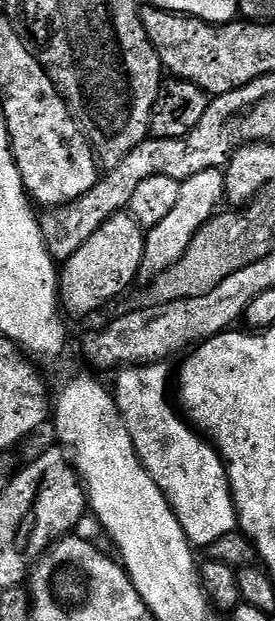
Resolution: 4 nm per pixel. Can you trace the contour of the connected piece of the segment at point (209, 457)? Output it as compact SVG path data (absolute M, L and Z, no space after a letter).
M157 360L149 364L135 364L132 366L127 366L125 368L119 369L117 371L118 379L114 382L114 387L112 387L112 393L115 402L118 404L118 413L122 415L122 422L126 425L126 430L130 434L130 439L134 445L133 453L138 454L138 458L142 461L142 466L147 470L149 481L157 484L160 489L162 489L162 494L166 498L166 501L170 503L172 509L174 509L174 515L180 520L180 528L184 528L186 533L186 538L190 541L191 547L194 548L205 548L212 545L214 540L218 540L220 536L225 536L228 533L232 533L239 529L238 525L238 513L234 507L234 498L230 495L230 481L226 475L226 464L222 460L221 454L218 453L217 449L199 431L195 430L193 426L190 425L189 421L179 411L176 409L174 411L174 406L170 403L170 398L166 395L166 389L171 389L172 386L172 370L166 367L167 363L162 360Z

